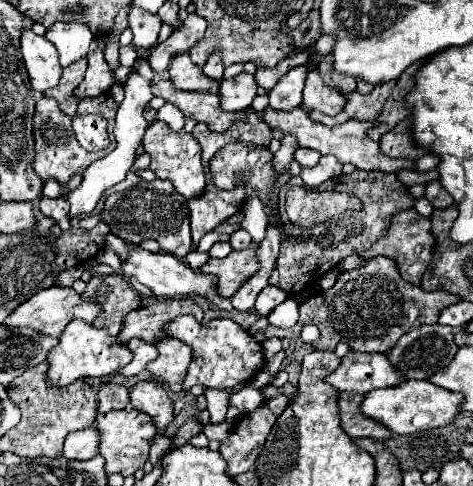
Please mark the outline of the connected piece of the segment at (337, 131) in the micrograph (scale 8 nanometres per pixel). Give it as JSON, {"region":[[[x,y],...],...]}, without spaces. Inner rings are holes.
{"region":[[[265,108],[263,110],[263,122],[269,124],[269,128],[277,128],[283,134],[295,134],[297,144],[303,148],[311,148],[317,150],[319,154],[333,154],[339,162],[349,162],[353,166],[357,166],[359,170],[381,170],[381,172],[397,172],[401,168],[413,168],[413,162],[407,160],[395,160],[389,158],[385,154],[379,152],[379,142],[373,142],[371,138],[367,138],[367,126],[371,126],[371,122],[359,122],[359,120],[347,120],[339,126],[325,126],[321,122],[313,122],[309,118],[309,114],[303,108],[295,108],[293,112],[281,112],[281,110],[273,110],[273,108]]]}

